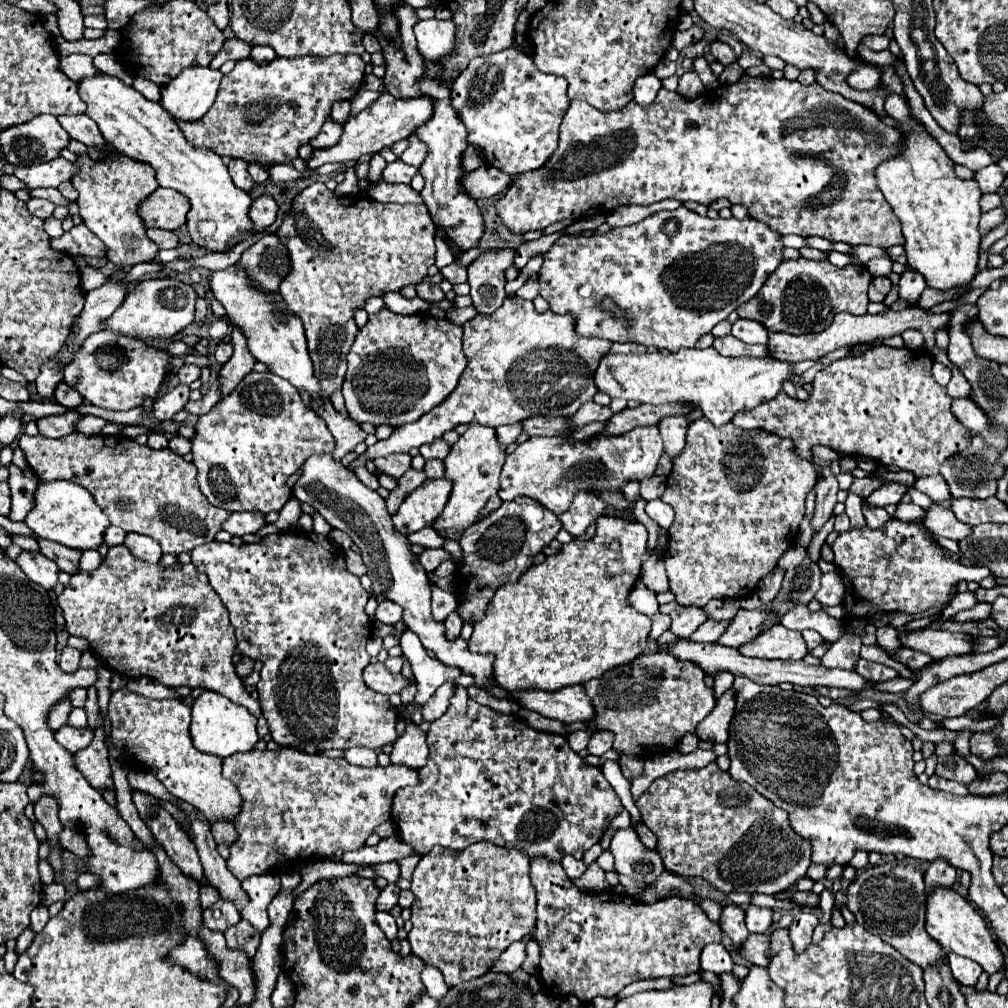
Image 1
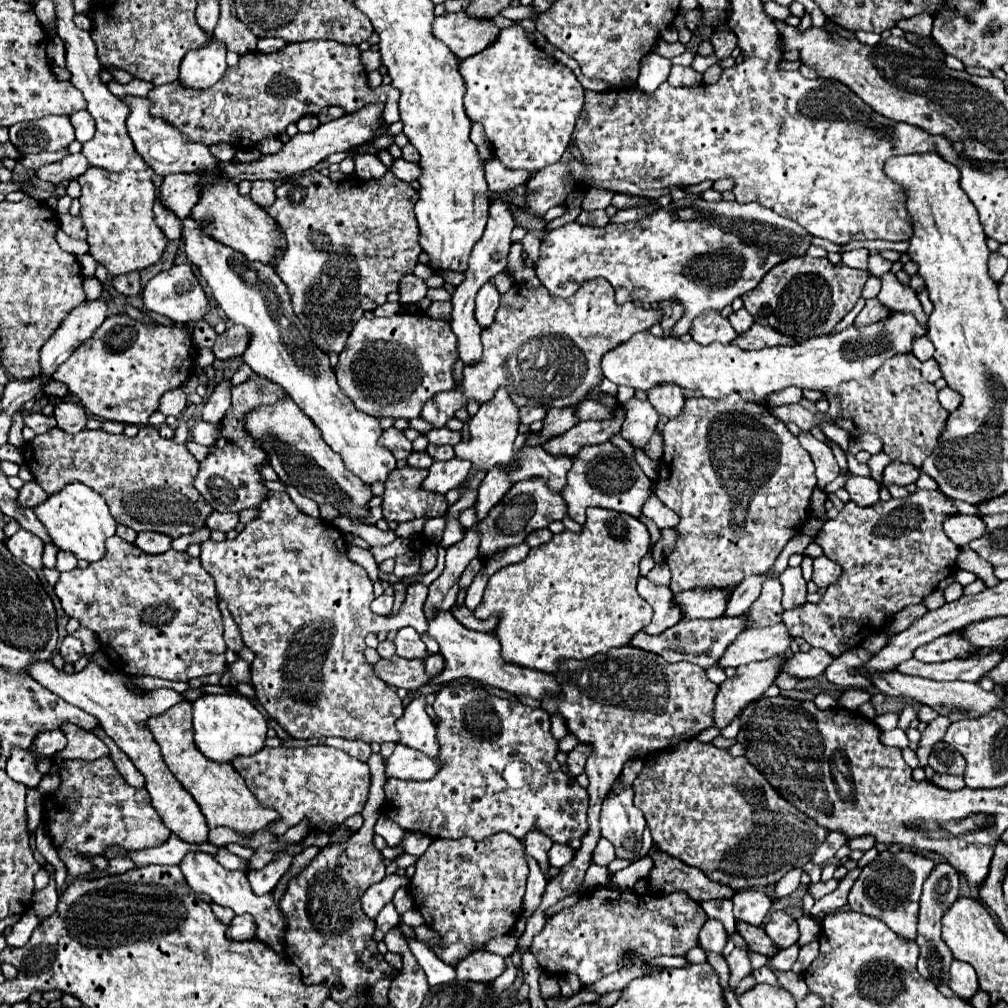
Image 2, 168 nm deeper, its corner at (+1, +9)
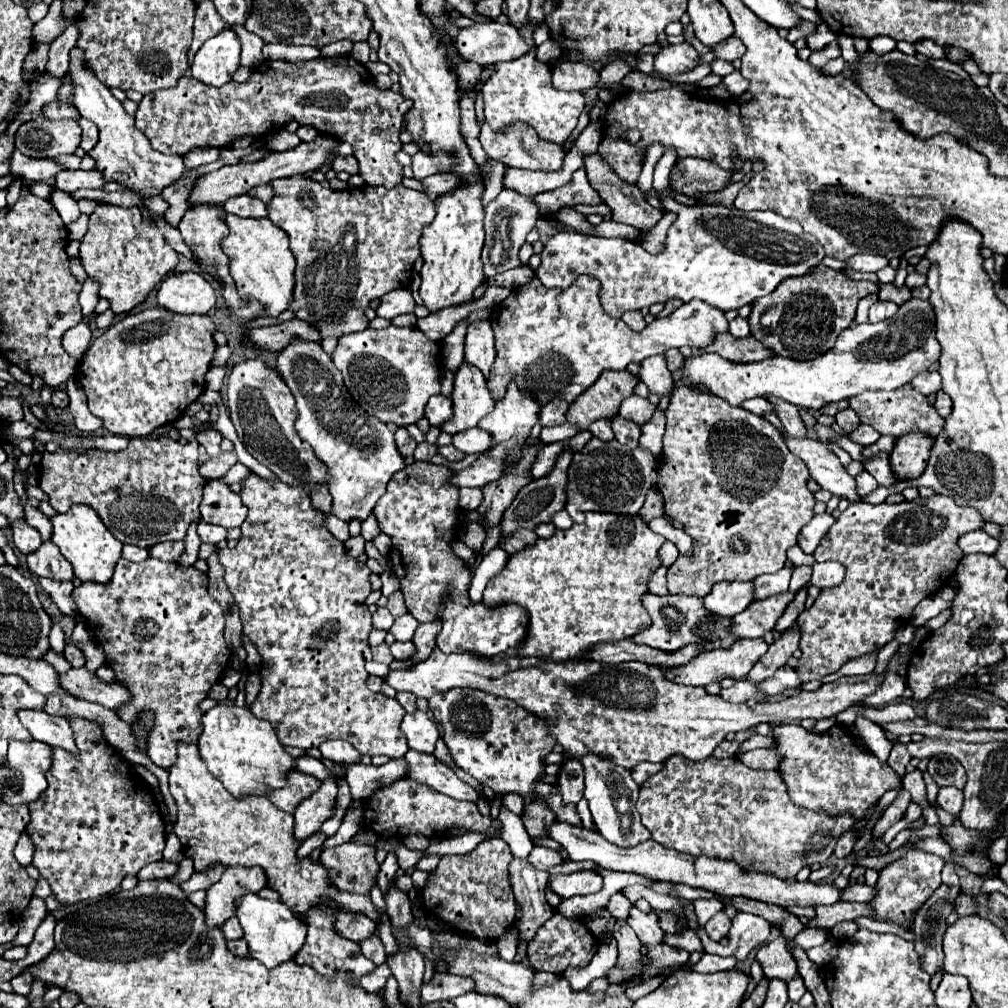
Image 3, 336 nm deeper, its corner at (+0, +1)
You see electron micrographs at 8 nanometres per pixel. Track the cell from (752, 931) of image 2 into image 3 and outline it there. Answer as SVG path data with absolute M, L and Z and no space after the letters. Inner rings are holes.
M775 938L757 950L757 962L767 978L781 978L789 982L797 976L797 964L785 946L785 938Z

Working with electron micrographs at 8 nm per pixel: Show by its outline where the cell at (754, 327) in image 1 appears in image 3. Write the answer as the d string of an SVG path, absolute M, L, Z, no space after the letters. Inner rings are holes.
M737 316L733 322L729 322L729 326L731 326L731 328L729 328L729 334L737 336L737 338L743 338L743 336L749 336L749 334L751 334L747 320L741 318L741 316Z

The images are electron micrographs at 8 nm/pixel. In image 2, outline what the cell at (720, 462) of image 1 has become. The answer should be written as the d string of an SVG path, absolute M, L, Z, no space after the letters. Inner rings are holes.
M730 394L722 400L712 400L712 398L704 398L704 396L686 398L684 410L680 412L680 416L668 420L668 424L662 430L662 436L664 436L664 456L660 460L660 478L654 484L654 494L660 498L660 502L664 502L668 508L672 508L680 516L680 524L676 526L676 530L680 532L680 538L676 542L676 550L666 560L666 564L670 566L670 572L672 572L670 590L674 594L678 594L684 590L692 590L696 586L738 586L746 576L762 574L762 572L770 570L774 566L778 554L786 546L786 542L792 536L796 536L800 532L800 526L808 520L808 504L810 504L812 490L816 486L814 464L810 460L810 454L800 446L798 438L766 406L756 404L756 402L746 402L738 394Z

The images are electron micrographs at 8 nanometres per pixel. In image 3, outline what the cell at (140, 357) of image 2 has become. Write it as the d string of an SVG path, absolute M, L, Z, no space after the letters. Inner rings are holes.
M151 308L125 316L123 320L109 326L91 342L75 374L77 382L87 394L91 414L101 418L103 426L111 434L129 438L149 436L155 428L177 420L185 408L205 390L205 372L209 370L215 352L213 332L215 324L209 316L179 316L163 308Z

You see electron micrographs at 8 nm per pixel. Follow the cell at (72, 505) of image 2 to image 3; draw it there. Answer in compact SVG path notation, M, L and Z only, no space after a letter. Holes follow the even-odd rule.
M73 504L69 512L53 516L51 524L53 524L51 540L61 550L61 554L71 562L75 578L81 582L87 582L87 580L109 582L113 568L115 568L117 560L121 558L123 544L117 542L117 538L113 538L113 534L101 522L101 518L95 514L95 510L85 504Z

